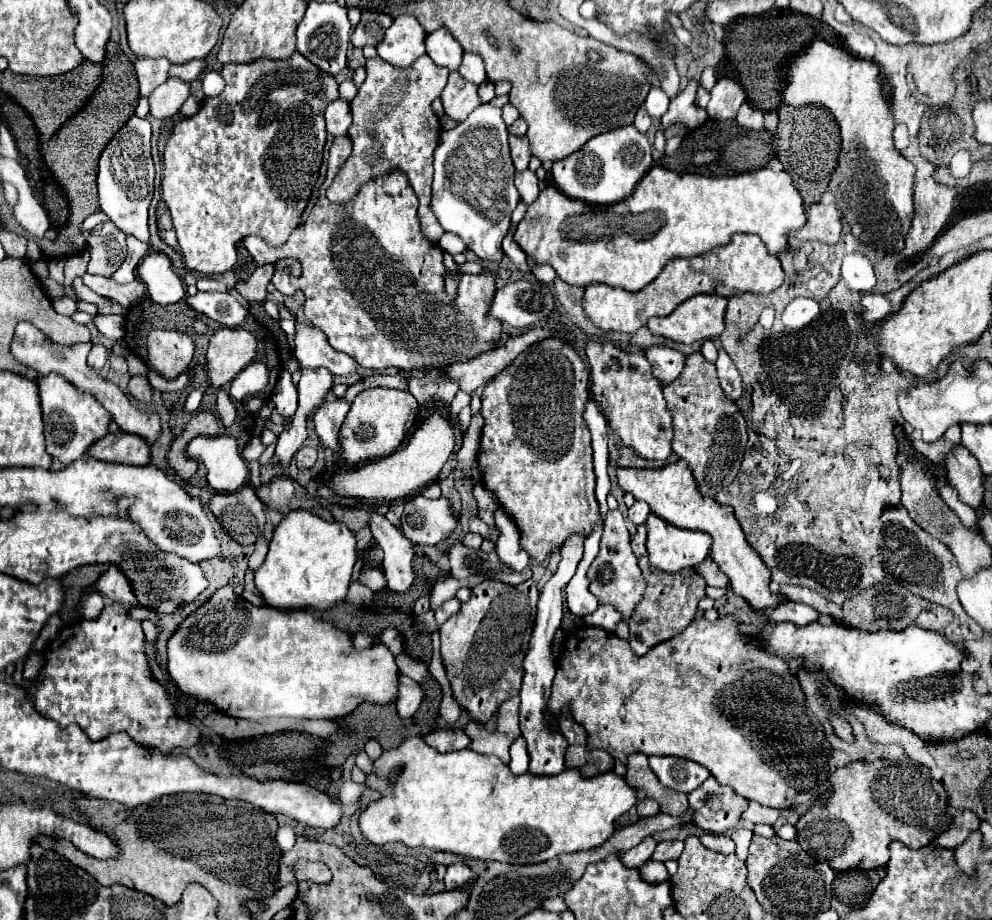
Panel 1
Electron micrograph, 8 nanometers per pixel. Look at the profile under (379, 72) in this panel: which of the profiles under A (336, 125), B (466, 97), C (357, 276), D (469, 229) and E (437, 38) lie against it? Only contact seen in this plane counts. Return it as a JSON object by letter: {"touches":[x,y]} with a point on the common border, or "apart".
{"A":{"touches":[352,119]},"B":{"touches":[445,85]},"C":{"touches":[374,181]},"D":{"touches":[431,185]},"E":{"touches":[437,63]}}

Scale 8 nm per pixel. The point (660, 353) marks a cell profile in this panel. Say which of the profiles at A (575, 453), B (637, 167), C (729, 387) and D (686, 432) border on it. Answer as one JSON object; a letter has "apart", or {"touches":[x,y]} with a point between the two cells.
{"A":"apart","B":"apart","C":"apart","D":{"touches":[679,373]}}

